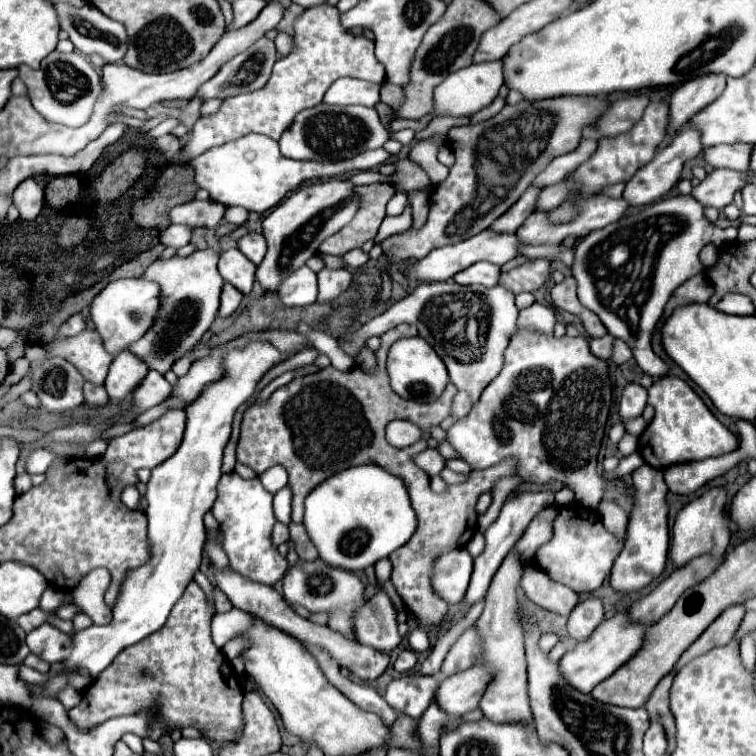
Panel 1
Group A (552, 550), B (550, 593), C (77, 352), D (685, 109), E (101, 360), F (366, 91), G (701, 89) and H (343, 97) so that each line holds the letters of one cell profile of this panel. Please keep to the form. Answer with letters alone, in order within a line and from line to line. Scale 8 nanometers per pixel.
A
B
C E
D G
F H

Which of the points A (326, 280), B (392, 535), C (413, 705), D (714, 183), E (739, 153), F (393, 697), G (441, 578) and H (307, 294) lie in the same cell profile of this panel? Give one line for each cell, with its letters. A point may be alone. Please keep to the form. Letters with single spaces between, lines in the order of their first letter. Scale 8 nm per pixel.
A
B
C F
D
E
G
H

